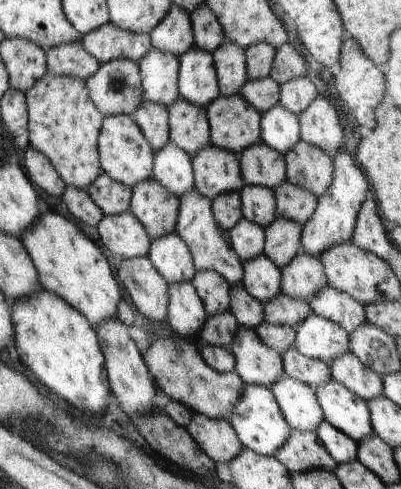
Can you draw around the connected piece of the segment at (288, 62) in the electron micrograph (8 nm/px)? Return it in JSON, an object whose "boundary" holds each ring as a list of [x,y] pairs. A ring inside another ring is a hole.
{"boundary":[[[285,42],[275,50],[270,76],[279,85],[284,84],[294,77],[305,75],[305,60],[297,52],[295,46],[289,42]]]}

